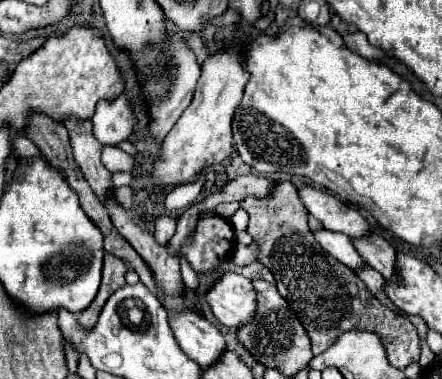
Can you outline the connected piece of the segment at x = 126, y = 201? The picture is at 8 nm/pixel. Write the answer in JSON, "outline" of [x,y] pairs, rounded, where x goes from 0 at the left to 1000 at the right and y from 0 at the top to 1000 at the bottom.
{"outline":[[[267,493],[267,499],[258,499],[258,515],[262,515],[262,530],[276,541],[276,546],[299,546],[299,536],[303,536],[303,499],[299,493]]]}

